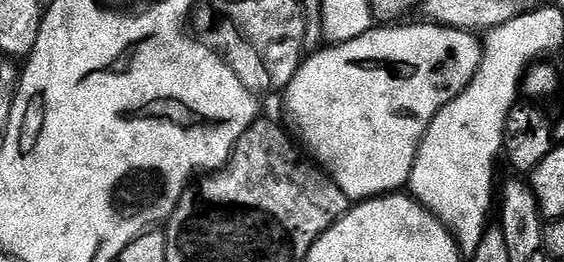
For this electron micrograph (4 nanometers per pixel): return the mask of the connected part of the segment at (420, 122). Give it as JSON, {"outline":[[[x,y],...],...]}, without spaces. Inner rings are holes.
{"outline":[[[423,20],[416,22],[413,26],[380,26],[368,30],[364,35],[356,39],[346,40],[338,44],[328,44],[325,50],[320,50],[317,54],[310,53],[300,63],[296,74],[293,76],[290,85],[287,87],[288,102],[292,105],[292,114],[300,121],[300,126],[305,130],[304,138],[308,141],[308,146],[317,154],[315,157],[321,163],[336,162],[336,166],[345,174],[352,178],[350,190],[356,196],[379,196],[387,192],[399,189],[404,181],[413,177],[416,163],[420,156],[420,143],[423,142],[428,129],[432,127],[432,122],[438,116],[438,112],[450,100],[454,100],[460,93],[466,89],[472,82],[478,67],[476,60],[476,42],[472,39],[473,31],[468,28],[457,28],[454,26],[445,26],[437,24],[432,20]]]}

